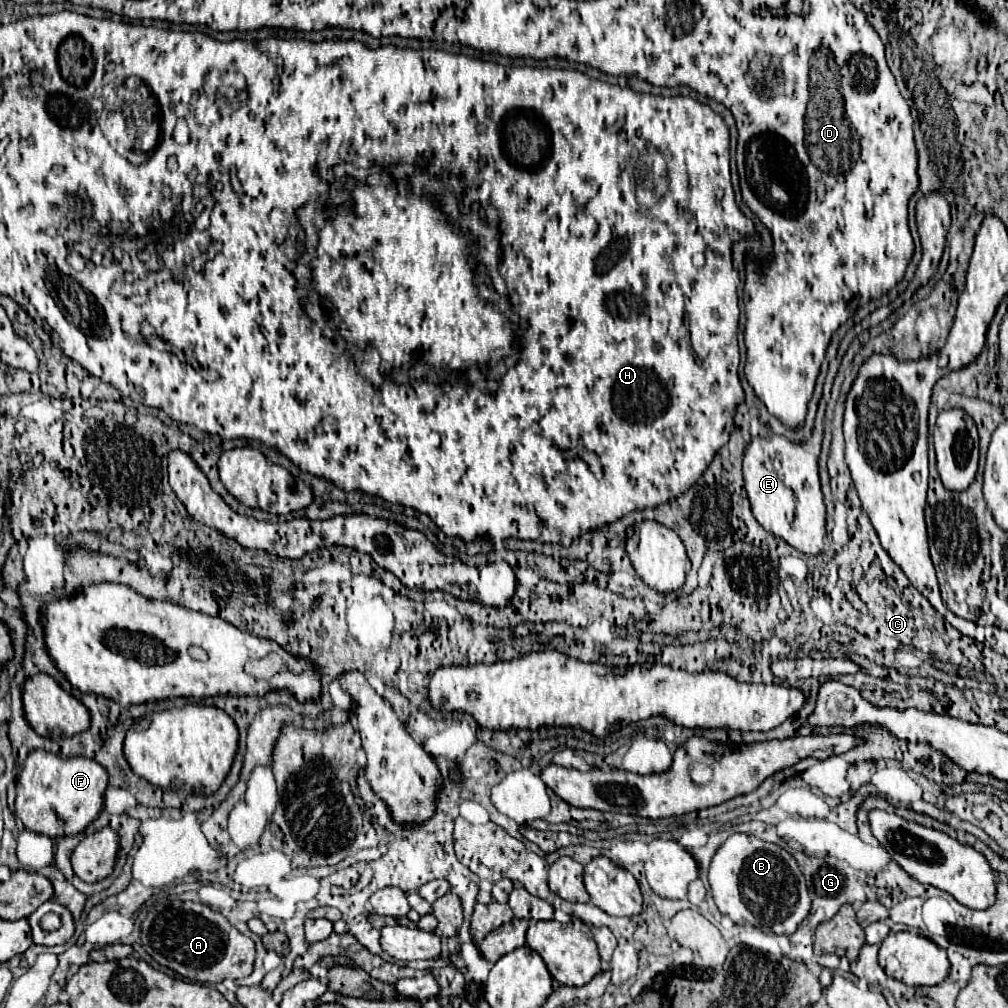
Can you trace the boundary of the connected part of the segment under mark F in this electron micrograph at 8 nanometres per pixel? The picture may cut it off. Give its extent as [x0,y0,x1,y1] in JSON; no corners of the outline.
[14,750,108,838]

